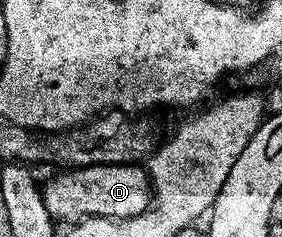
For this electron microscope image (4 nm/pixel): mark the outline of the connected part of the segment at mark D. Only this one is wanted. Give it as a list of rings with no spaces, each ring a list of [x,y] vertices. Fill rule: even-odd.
[[[99,164],[97,166],[84,166],[81,168],[70,168],[65,172],[67,174],[58,174],[50,183],[45,183],[42,186],[42,196],[44,198],[44,204],[48,208],[48,212],[56,220],[62,220],[62,218],[74,218],[70,220],[78,220],[83,216],[89,216],[91,218],[131,218],[132,216],[140,216],[150,207],[152,201],[152,183],[148,177],[147,171],[145,169],[141,170],[141,165],[138,164],[123,164],[121,166],[107,166],[105,164]]]

